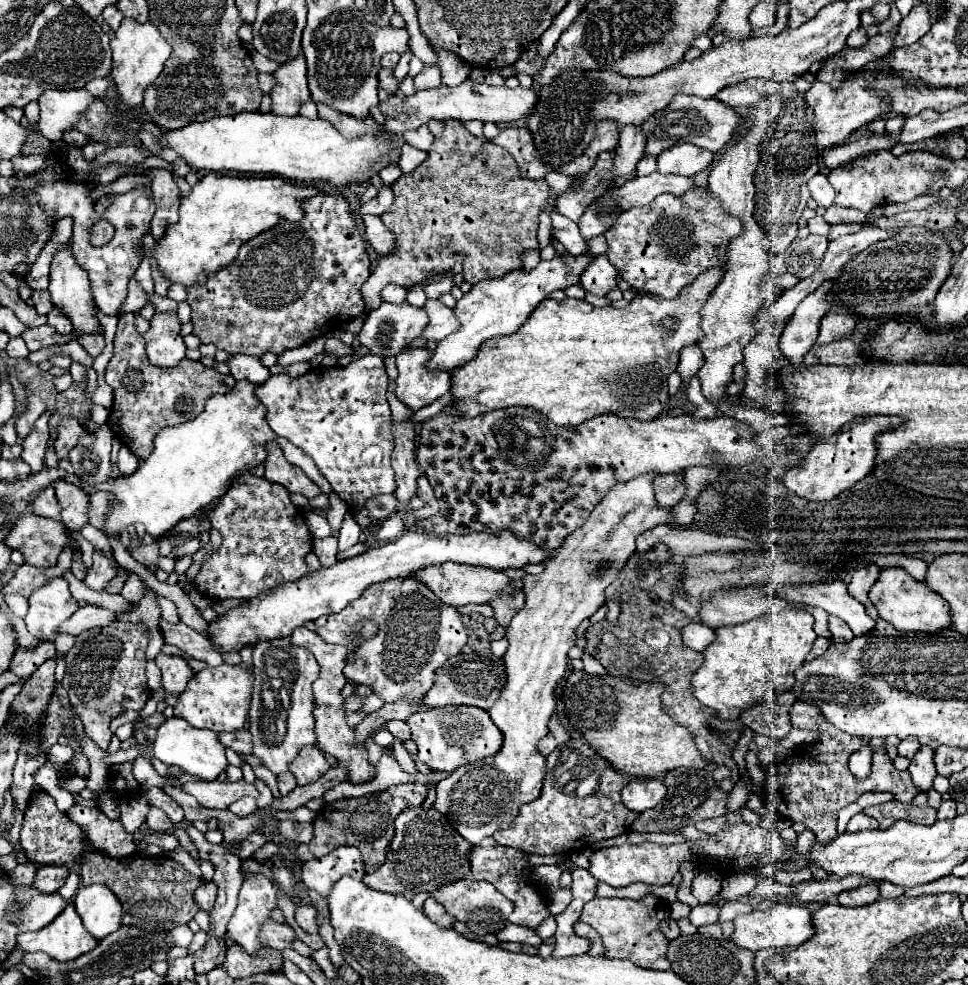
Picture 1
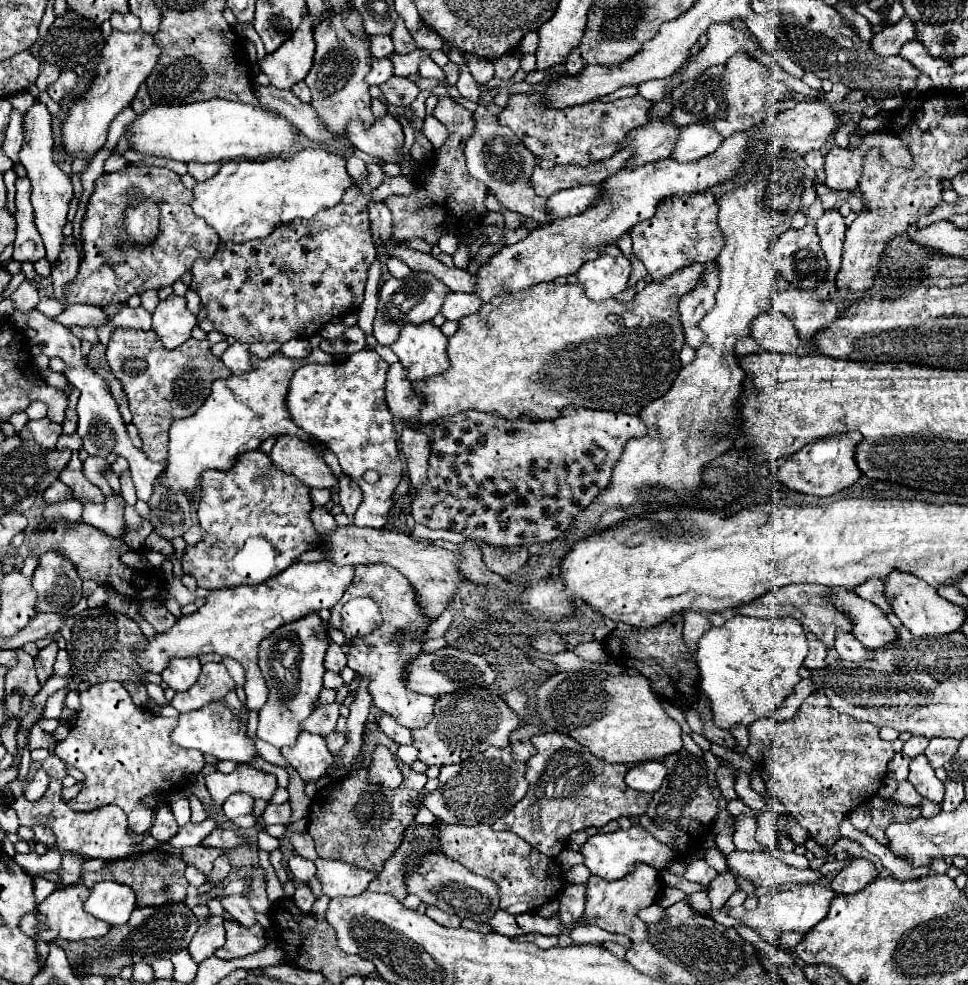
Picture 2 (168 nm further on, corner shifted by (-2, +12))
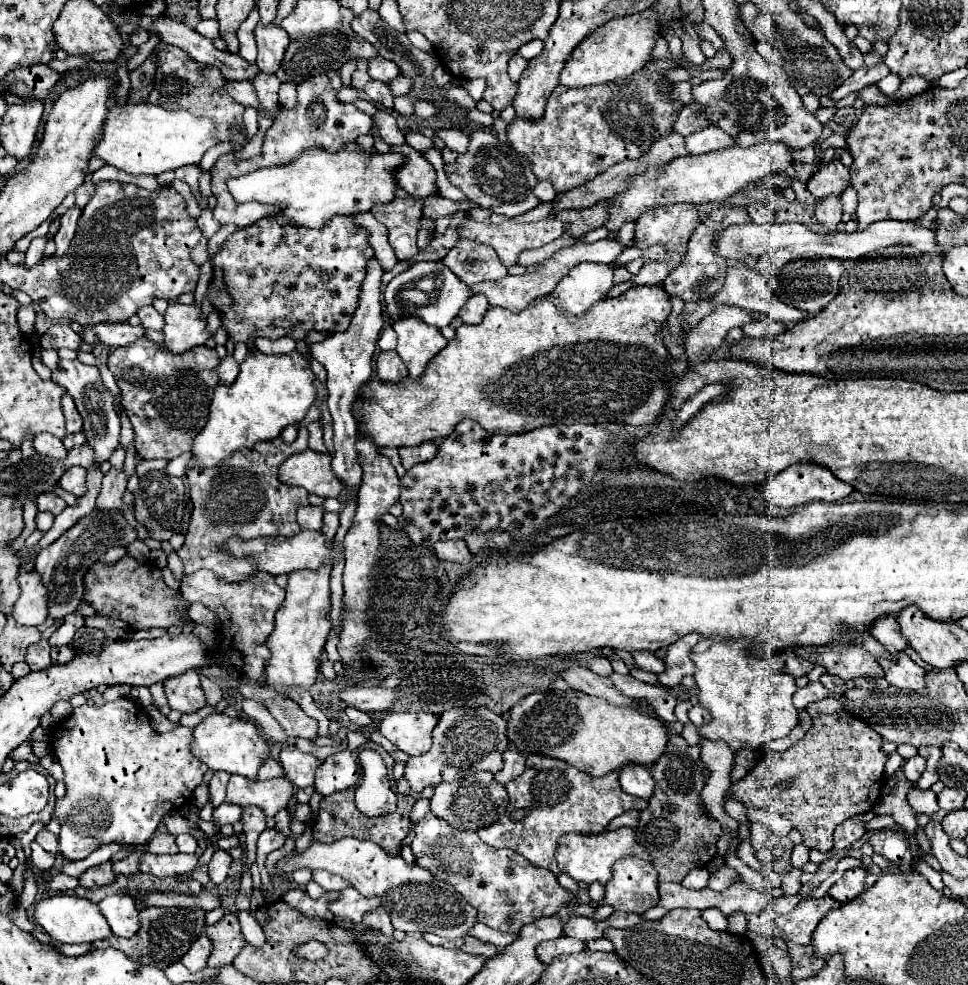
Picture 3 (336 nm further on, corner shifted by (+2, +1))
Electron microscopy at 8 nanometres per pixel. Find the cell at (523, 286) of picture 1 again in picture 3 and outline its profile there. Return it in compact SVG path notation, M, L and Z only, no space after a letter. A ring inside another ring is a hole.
M777 142L777 144L755 144L749 148L733 146L727 150L717 150L701 156L687 156L687 158L675 158L661 170L649 168L645 174L633 176L629 182L629 190L623 194L617 194L611 198L611 218L605 224L611 232L619 230L623 222L637 220L643 212L655 210L659 206L669 206L677 202L725 202L731 194L745 188L749 182L755 182L757 178L763 178L771 172L785 172L785 168L791 166L791 154L789 146Z

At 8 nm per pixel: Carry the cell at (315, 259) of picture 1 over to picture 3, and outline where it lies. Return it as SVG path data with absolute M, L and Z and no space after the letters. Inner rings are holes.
M353 216L331 218L325 228L313 230L305 226L291 226L289 222L279 222L279 218L263 218L227 238L223 250L211 260L213 278L209 282L209 300L221 314L221 324L225 326L229 338L237 342L247 342L257 330L271 326L275 318L293 320L291 338L303 340L309 330L317 332L343 332L359 306L359 290L363 278L367 276L367 258L375 258L369 246L369 234L355 226Z

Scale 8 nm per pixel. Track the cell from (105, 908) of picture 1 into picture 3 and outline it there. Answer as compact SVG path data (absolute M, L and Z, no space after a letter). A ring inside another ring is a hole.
M129 894L107 896L99 902L101 914L107 918L115 936L133 938L139 930L139 910Z

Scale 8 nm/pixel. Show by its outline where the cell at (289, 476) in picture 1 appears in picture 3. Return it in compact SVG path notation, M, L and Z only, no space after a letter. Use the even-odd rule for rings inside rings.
M313 450L289 456L279 466L279 480L289 486L301 486L321 498L337 498L343 490L343 484L331 470L331 456Z

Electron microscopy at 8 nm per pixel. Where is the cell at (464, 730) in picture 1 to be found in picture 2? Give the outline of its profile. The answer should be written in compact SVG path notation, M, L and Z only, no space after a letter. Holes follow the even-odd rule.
M455 691L435 701L435 717L427 727L413 731L413 745L419 749L419 759L427 765L461 763L491 745L507 747L509 735L517 727L517 715L499 699L499 695L487 691Z

